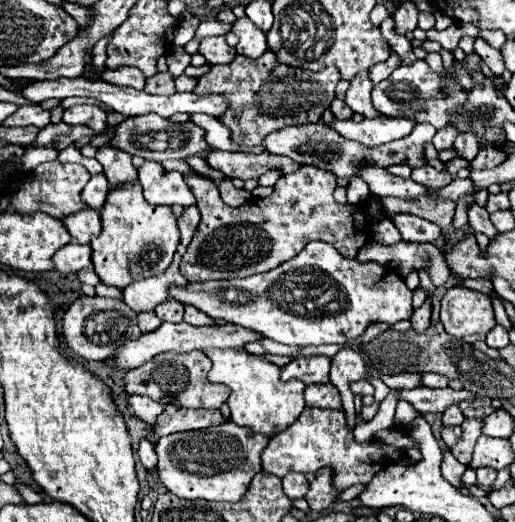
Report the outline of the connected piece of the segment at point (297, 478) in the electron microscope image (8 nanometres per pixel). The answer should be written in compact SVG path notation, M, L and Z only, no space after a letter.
M288 474L282 478L282 484L284 484L284 494L290 498L290 500L296 500L296 498L304 498L304 494L308 492L308 480L304 478L304 474Z

